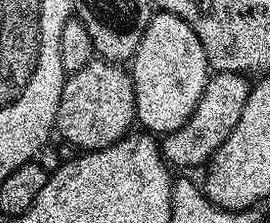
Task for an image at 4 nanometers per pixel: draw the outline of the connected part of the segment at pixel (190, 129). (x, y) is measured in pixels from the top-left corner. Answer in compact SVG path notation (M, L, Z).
M214 72L204 86L204 94L200 94L200 102L196 110L192 110L192 118L180 126L180 130L165 133L161 137L162 156L171 169L190 170L209 164L210 160L224 146L228 134L236 130L236 122L240 122L240 114L244 114L244 106L248 102L251 81L241 72Z

